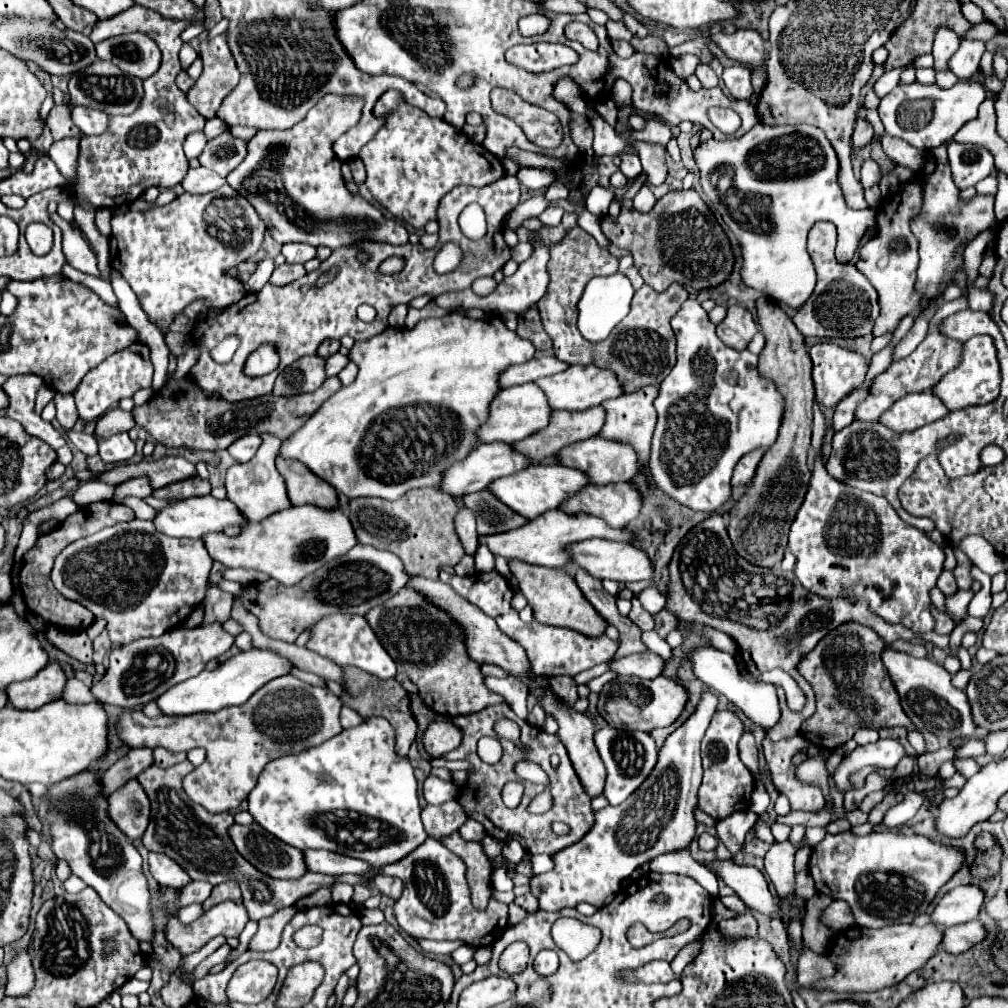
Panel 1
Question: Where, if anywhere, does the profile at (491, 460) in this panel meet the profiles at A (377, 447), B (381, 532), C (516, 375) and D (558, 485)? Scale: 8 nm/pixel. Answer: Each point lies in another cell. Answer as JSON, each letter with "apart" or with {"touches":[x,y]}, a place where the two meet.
{"A":{"touches":[453,463]},"B":{"touches":[445,492]},"C":"apart","D":{"touches":[509,474]}}

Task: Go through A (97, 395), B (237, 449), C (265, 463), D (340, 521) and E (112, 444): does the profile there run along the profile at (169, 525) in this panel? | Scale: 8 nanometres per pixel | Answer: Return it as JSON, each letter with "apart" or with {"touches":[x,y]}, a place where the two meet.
{"A":"apart","B":"apart","C":{"touches":[237,508]},"D":{"touches":[211,530]},"E":"apart"}

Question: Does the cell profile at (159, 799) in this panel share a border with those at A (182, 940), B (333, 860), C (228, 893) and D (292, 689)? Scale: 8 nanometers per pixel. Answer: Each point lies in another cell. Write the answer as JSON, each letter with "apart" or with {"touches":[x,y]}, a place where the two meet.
{"A":{"touches":[245,911]},"B":{"touches":[321,873]},"C":{"touches":[236,884]},"D":{"touches":[196,801]}}

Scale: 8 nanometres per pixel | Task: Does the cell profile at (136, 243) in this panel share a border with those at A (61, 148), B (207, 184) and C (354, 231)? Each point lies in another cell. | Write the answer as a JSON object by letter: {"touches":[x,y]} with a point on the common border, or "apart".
{"A":"apart","B":{"touches":[204,193]},"C":{"touches":[249,203]}}

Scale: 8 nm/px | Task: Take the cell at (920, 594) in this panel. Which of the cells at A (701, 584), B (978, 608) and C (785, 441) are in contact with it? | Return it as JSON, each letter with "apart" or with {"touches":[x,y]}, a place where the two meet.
{"A":{"touches":[854,602]},"B":"apart","C":{"touches":[798,509]}}

